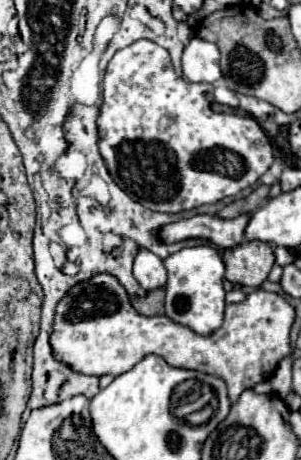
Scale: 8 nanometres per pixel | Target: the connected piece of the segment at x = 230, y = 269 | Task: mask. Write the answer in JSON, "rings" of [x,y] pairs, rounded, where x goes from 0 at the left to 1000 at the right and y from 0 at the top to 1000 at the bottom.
{"rings":[[[804,526],[738,552],[751,574],[751,609],[771,617],[857,626],[910,578],[910,543],[884,526]]]}

